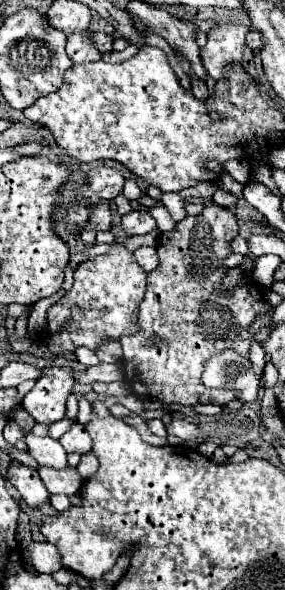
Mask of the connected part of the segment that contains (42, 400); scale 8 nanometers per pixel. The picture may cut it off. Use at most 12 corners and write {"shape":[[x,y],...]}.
{"shape":[[69,367],[47,373],[25,395],[23,409],[51,425],[65,417],[73,387]]}

